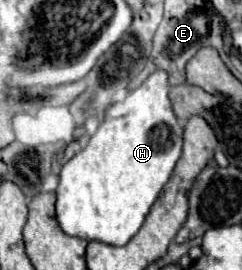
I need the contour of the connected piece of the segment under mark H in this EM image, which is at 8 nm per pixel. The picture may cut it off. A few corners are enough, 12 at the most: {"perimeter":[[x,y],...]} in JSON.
{"perimeter":[[154,71],[62,165],[66,235],[122,247],[182,153]]}

